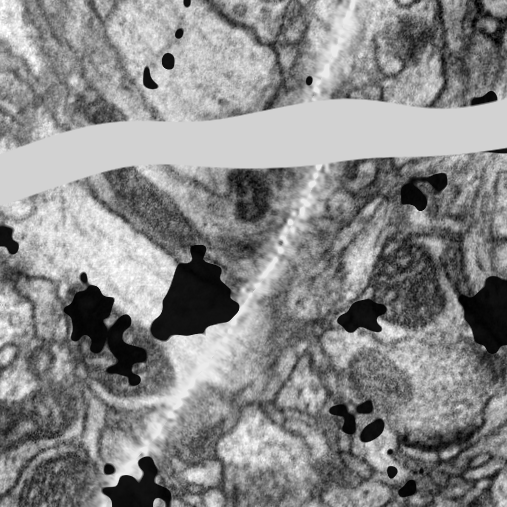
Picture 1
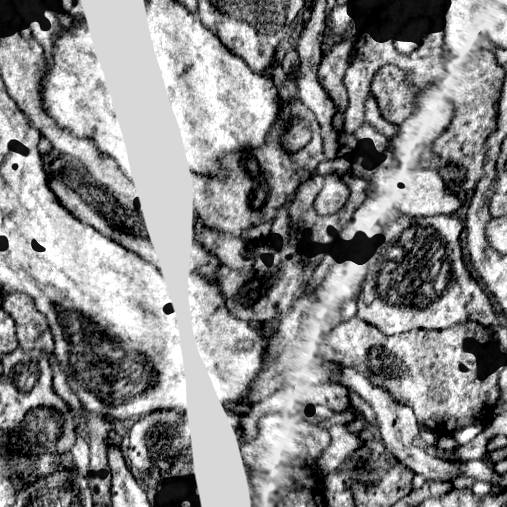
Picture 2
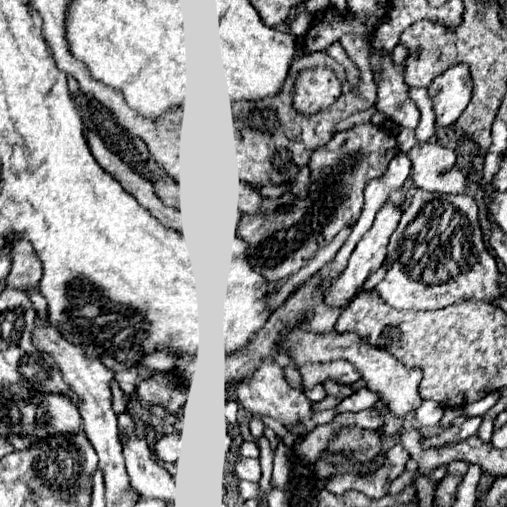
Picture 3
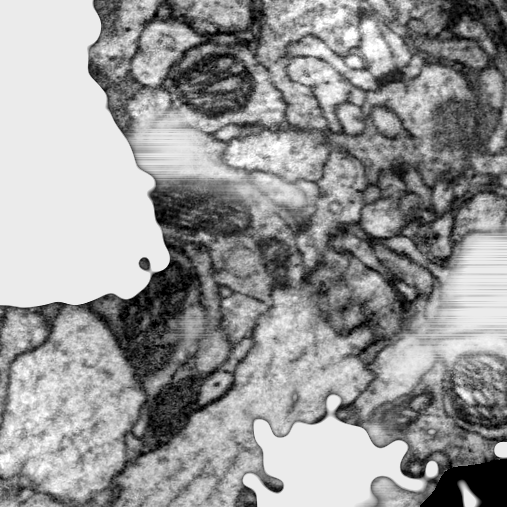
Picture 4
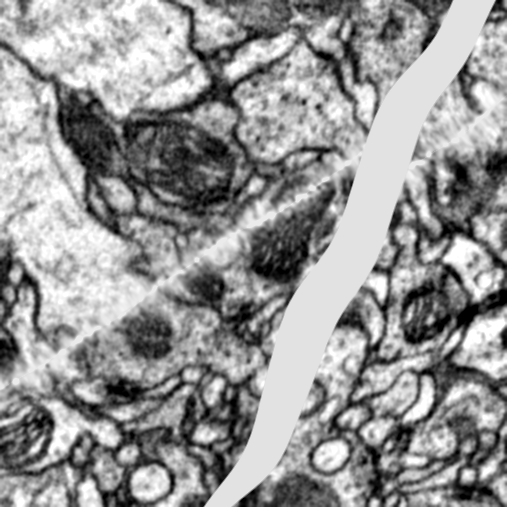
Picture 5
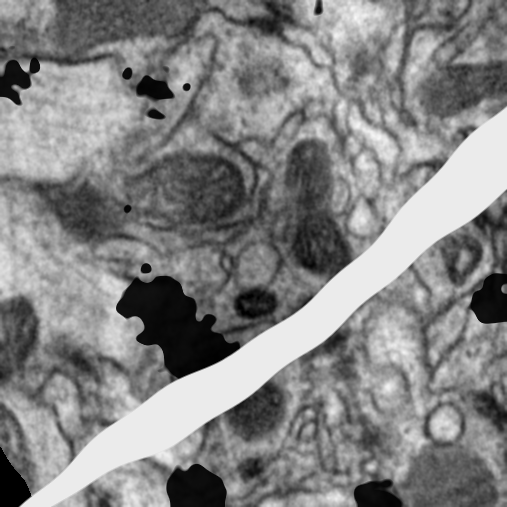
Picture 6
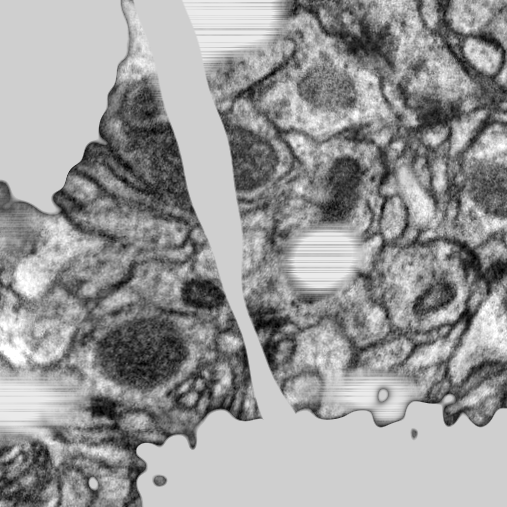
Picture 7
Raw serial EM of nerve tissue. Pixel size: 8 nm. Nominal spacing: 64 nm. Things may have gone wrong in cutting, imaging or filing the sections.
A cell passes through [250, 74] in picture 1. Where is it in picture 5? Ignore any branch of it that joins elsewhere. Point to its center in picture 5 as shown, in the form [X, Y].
[98, 32]

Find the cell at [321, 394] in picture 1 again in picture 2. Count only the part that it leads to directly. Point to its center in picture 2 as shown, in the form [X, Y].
[335, 396]

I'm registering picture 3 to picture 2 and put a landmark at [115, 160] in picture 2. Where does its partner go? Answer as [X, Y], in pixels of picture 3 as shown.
[142, 108]

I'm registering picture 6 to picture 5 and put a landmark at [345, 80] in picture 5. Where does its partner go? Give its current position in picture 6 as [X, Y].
[289, 36]

